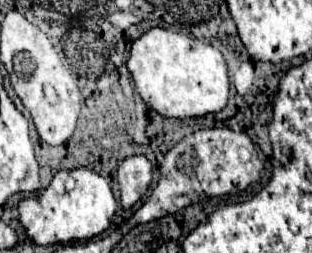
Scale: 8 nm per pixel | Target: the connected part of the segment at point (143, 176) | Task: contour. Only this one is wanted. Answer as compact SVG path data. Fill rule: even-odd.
M131 156L121 162L119 170L119 192L123 208L131 208L135 202L147 194L153 180L153 164L145 156Z

